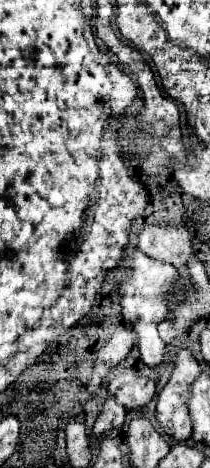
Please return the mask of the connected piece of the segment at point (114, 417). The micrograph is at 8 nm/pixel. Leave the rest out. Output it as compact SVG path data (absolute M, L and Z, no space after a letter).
M113 396L107 398L107 402L103 404L103 410L101 414L97 416L95 420L95 426L93 426L93 438L101 438L105 432L111 432L111 430L119 430L125 422L125 414L127 410L123 406L119 406Z

